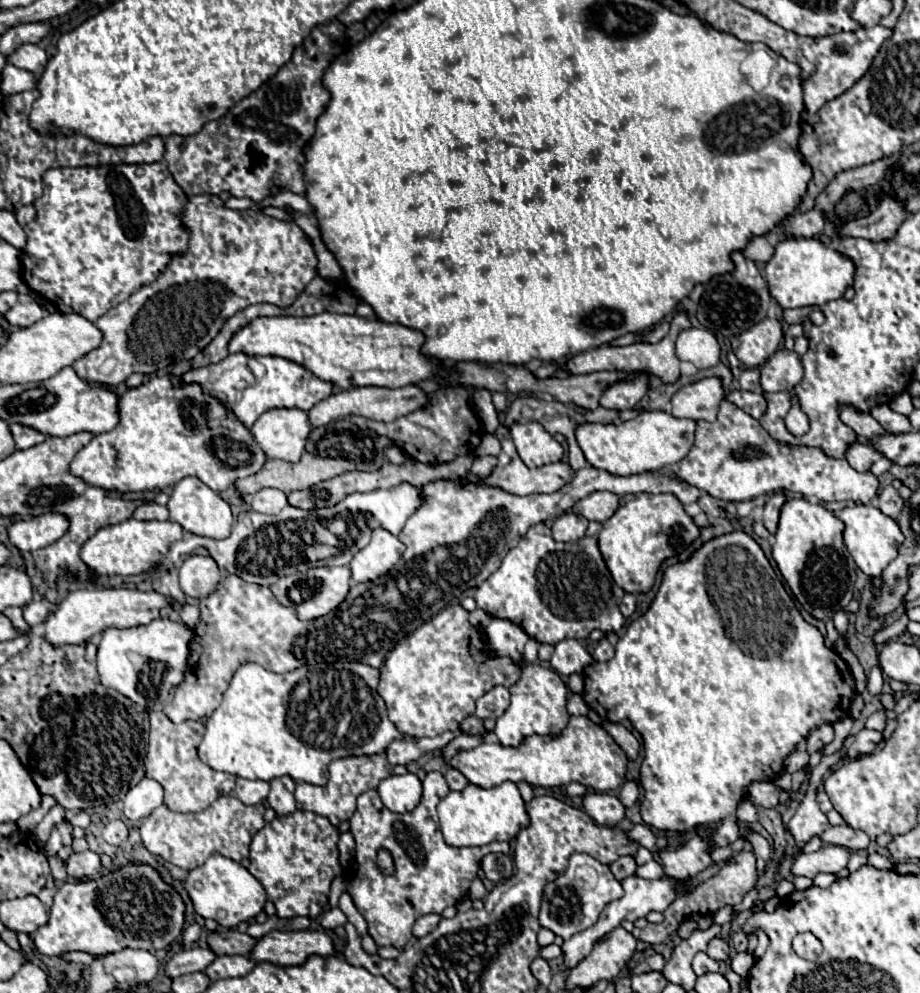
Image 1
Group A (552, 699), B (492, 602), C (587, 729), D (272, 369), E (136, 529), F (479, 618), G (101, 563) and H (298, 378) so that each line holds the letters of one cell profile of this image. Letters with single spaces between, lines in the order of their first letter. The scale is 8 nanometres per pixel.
A
B
C
D H
E G
F

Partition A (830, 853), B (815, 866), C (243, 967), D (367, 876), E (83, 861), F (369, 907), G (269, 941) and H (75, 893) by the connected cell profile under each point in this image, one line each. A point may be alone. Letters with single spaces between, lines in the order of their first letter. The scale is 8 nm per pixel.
A B
C
D F
E
G
H

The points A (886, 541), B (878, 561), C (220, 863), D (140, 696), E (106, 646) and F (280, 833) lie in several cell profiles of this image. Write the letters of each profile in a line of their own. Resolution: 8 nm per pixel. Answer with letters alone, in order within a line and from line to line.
A B
C
D E
F

